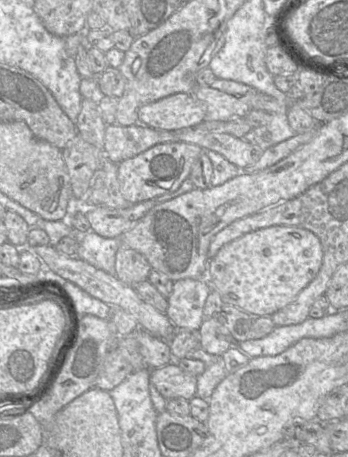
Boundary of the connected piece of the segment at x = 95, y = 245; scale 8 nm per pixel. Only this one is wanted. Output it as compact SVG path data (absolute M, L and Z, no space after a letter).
M90 230L79 243L77 256L98 269L116 275L115 258L119 246L119 238L105 238Z

